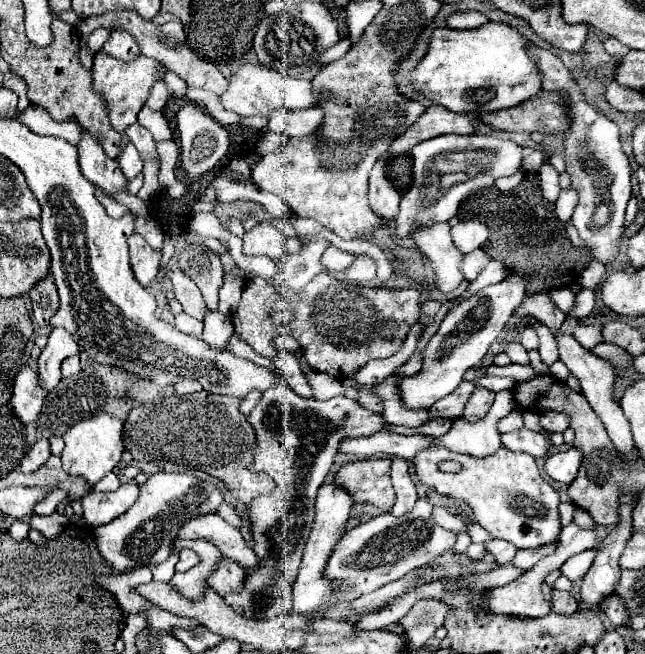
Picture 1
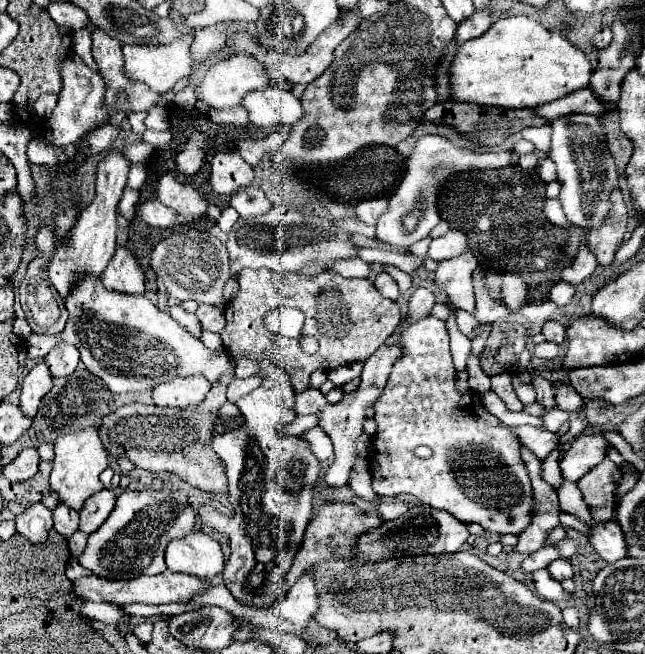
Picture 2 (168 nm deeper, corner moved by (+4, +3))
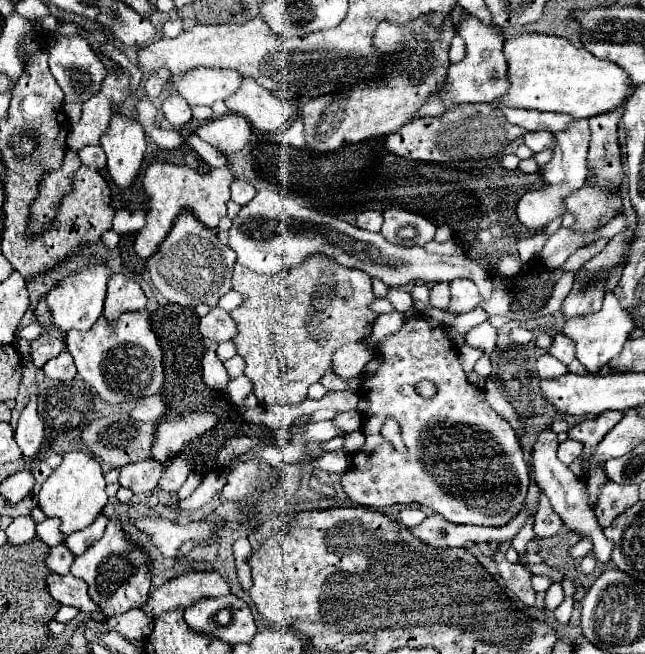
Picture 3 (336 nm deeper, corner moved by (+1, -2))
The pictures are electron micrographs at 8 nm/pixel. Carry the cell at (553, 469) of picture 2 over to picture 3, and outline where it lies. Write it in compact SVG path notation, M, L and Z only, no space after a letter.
M523 507L523 511L507 525L503 527L477 527L477 525L457 525L445 521L441 515L429 515L423 519L421 525L411 527L409 531L419 537L423 543L445 549L445 547L465 547L467 543L479 543L479 541L497 541L505 543L511 541L525 521L531 517L531 509Z

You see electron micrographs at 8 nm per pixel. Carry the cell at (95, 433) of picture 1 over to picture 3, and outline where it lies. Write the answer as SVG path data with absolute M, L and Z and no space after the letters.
M83 451L63 453L61 465L49 475L49 479L43 483L39 491L39 507L45 511L47 517L61 519L61 531L65 535L89 527L105 505L107 505L107 493L105 493L105 479L101 465L99 461L95 461L93 455L87 455Z

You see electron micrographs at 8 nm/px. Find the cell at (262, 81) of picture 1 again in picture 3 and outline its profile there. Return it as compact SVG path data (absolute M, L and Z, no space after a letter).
M195 69L173 81L173 89L189 105L207 105L229 99L243 81L239 71L231 69Z

